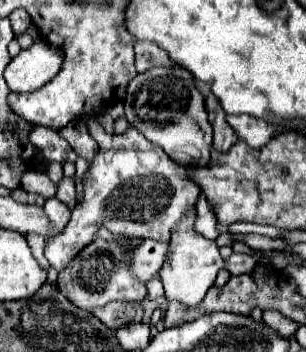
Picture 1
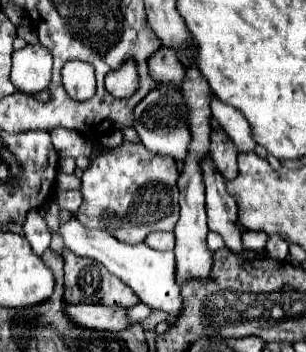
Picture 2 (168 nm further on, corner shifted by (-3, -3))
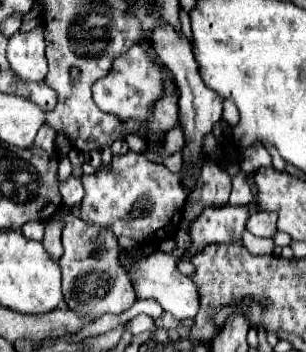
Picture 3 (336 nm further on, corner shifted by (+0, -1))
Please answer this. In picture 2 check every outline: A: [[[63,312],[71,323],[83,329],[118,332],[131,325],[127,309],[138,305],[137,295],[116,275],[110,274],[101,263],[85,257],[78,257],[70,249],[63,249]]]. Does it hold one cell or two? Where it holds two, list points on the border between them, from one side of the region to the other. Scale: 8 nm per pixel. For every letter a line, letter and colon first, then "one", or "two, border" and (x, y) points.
A: two, border (65, 304), (101, 302), (106, 305), (121, 306), (126, 310)

